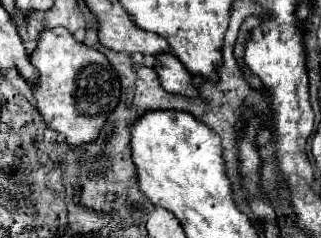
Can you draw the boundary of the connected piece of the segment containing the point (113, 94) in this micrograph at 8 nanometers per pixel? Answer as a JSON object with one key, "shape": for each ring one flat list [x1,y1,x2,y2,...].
{"shape":[[52,28,40,32,38,46,30,54,30,64,38,70,32,94,42,120,58,134,64,134,70,146,94,142,106,116,116,108,120,98,120,82,108,58,76,42,66,28]]}

